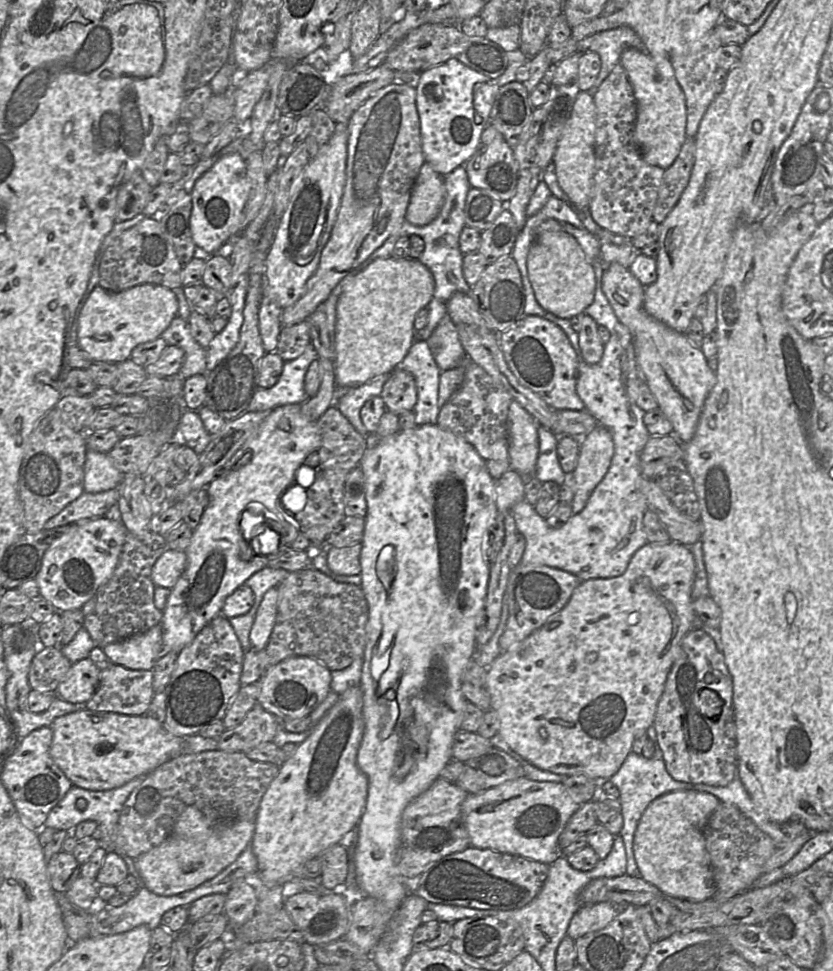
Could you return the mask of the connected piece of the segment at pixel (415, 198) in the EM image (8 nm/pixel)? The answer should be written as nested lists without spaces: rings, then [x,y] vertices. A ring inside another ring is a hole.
[[[425,162],[414,182],[405,220],[416,226],[429,224],[438,216],[444,196],[443,177]]]

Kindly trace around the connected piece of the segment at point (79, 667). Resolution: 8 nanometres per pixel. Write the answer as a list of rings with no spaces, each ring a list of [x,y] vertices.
[[[89,658],[75,662],[59,683],[57,695],[70,703],[88,702],[98,687],[100,671]]]

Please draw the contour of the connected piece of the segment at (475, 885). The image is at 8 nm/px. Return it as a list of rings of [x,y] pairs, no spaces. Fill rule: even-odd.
[[[469,846],[463,851],[456,852],[453,854],[449,854],[434,863],[430,864],[418,877],[418,879],[414,882],[412,894],[417,894],[421,898],[425,899],[428,903],[440,903],[445,905],[455,905],[462,906],[467,908],[476,908],[476,909],[484,909],[484,910],[511,910],[521,908],[531,902],[537,894],[542,889],[549,873],[549,865],[538,862],[535,860],[531,860],[520,855],[512,855],[508,853],[501,853],[494,851],[492,849],[481,849]]]

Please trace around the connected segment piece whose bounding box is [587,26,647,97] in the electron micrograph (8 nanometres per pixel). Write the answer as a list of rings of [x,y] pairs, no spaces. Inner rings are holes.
[[[620,26],[598,33],[599,38],[597,44],[595,43],[595,51],[593,52],[600,56],[601,69],[593,87],[587,91],[592,97],[615,65],[620,63],[621,54],[625,49],[635,48],[647,53],[645,44],[629,26]]]

